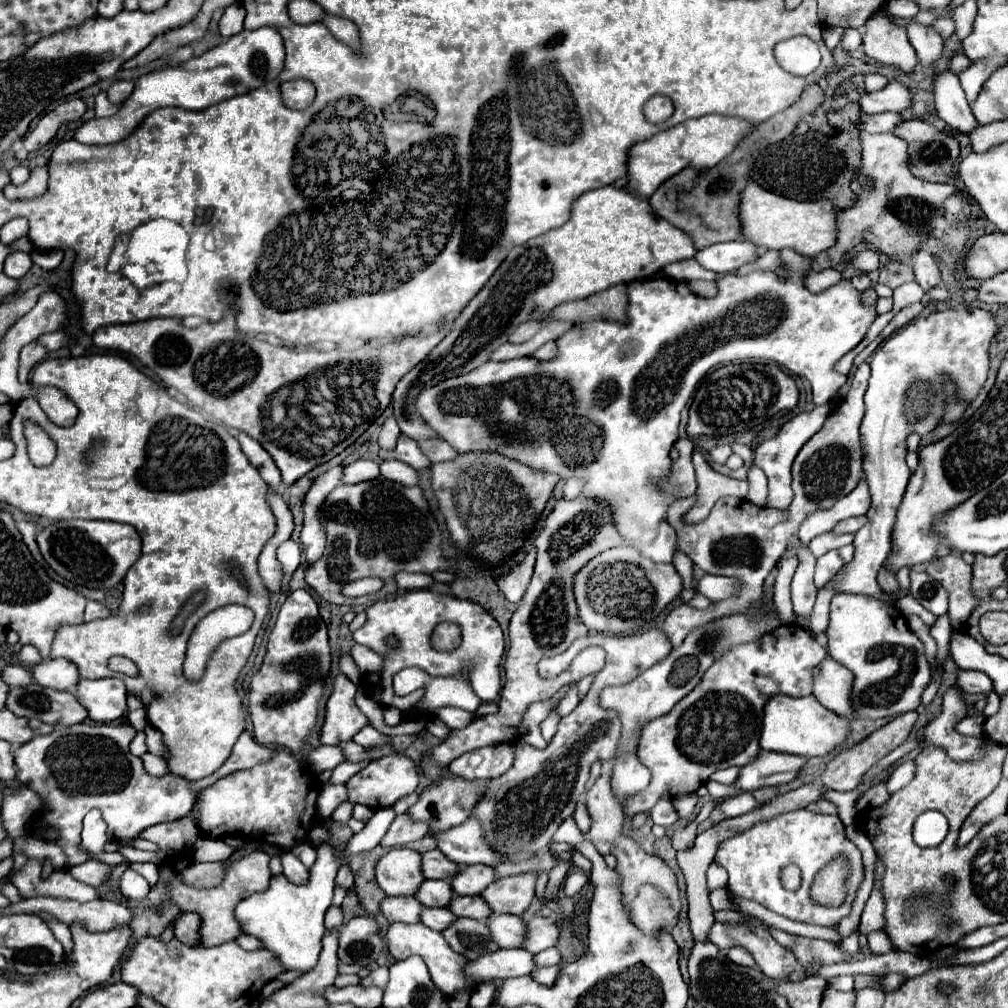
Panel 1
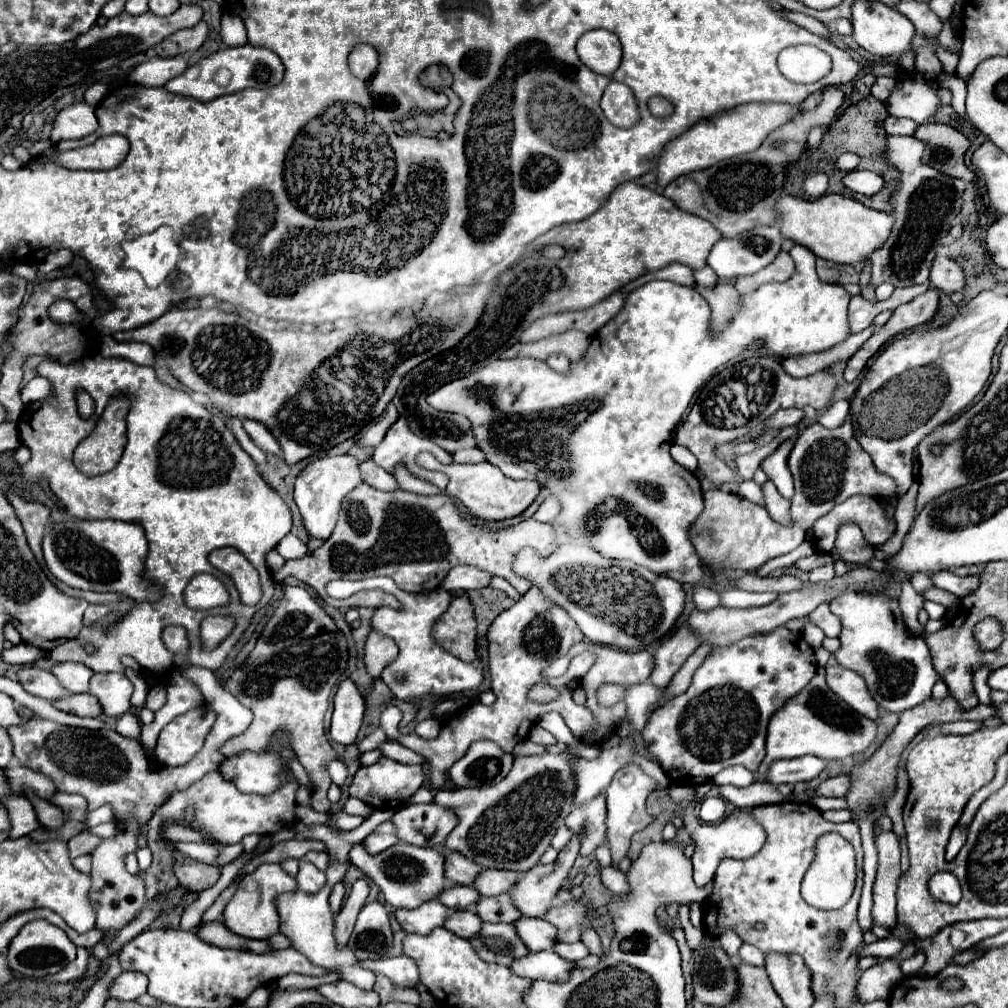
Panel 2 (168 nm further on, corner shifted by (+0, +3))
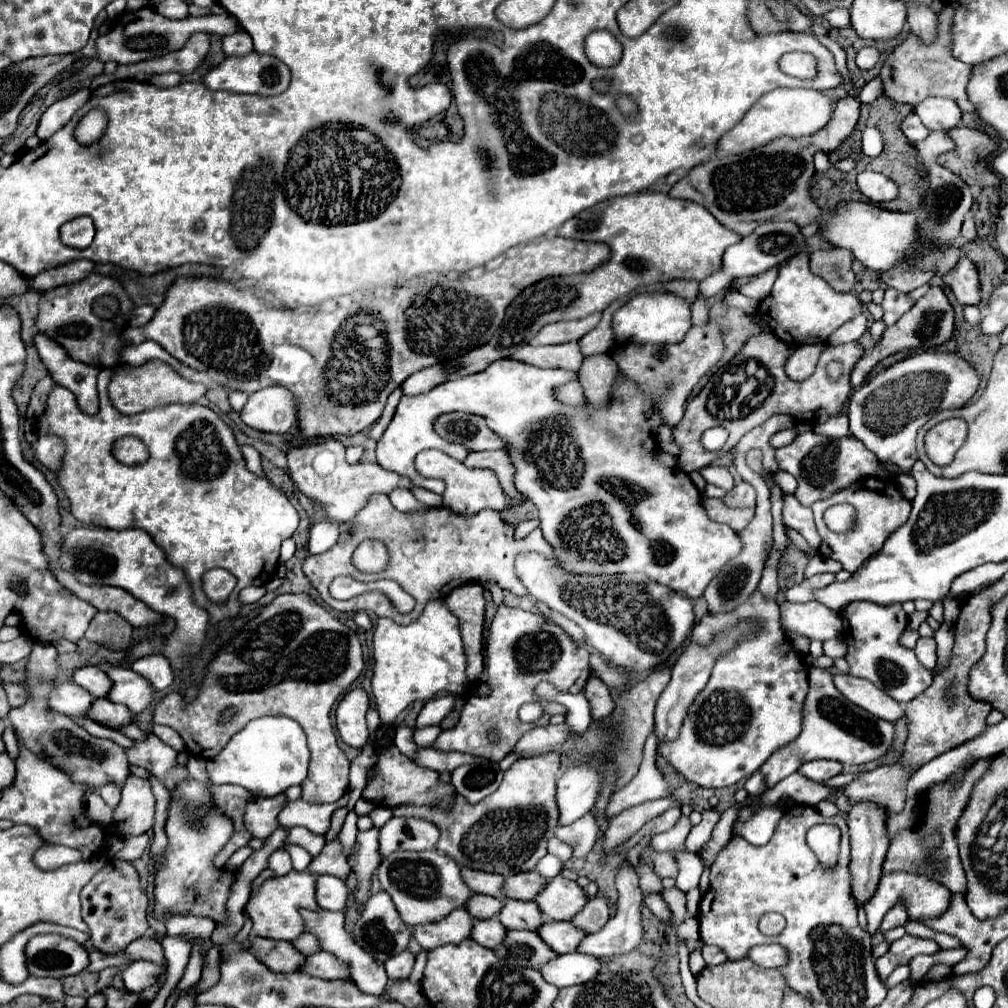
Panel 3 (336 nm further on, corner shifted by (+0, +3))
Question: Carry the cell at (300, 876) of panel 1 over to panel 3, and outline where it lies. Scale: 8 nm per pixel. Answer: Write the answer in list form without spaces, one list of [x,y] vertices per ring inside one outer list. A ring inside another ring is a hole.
[[[319,875],[317,877],[317,903],[321,909],[327,911],[345,911],[347,903],[347,885],[343,879],[333,875]]]

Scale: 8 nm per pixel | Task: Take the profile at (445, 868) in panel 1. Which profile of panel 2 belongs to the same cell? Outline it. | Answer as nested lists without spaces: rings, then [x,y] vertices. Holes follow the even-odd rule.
[[[459,853],[445,855],[445,877],[455,885],[471,885],[479,875],[481,867]]]

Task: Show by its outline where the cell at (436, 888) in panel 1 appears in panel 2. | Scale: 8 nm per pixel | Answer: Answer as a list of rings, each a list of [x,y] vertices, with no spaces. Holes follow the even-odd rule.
[[[453,885],[443,889],[437,895],[437,901],[441,901],[449,909],[469,909],[471,905],[477,903],[481,895],[473,887],[463,887],[463,885]]]

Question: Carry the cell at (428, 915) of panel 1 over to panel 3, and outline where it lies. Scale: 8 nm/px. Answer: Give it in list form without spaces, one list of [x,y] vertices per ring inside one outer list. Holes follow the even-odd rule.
[[[485,919],[475,923],[471,939],[483,947],[495,949],[499,947],[499,943],[503,943],[503,935],[507,935],[507,929],[499,923],[499,919]]]

